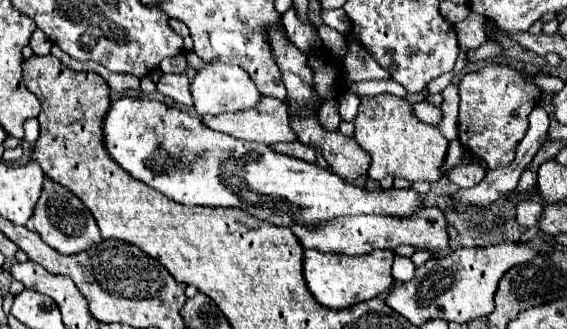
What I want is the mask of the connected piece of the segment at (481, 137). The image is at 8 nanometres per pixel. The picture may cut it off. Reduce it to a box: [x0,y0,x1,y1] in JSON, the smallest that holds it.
[459,65,543,169]

